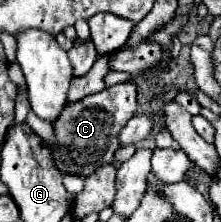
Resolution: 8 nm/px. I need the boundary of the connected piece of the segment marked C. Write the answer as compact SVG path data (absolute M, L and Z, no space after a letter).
M117 83L113 87L103 89L101 93L87 95L75 103L67 103L61 117L55 121L53 129L57 135L57 145L51 145L55 165L59 171L89 175L103 163L113 161L113 153L117 151L117 135L123 125L135 117L137 111L137 85L135 83Z

